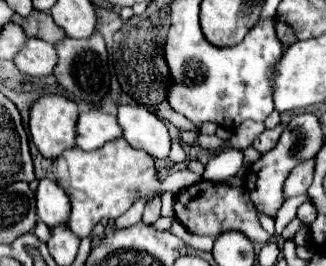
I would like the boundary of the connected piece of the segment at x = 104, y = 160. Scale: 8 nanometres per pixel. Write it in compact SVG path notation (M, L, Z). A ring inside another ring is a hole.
M123 137L113 139L95 151L83 151L79 147L71 147L67 151L63 151L63 155L59 155L53 161L53 167L59 175L59 177L55 177L57 183L65 189L65 193L71 199L69 227L77 237L87 237L91 233L93 225L97 225L101 221L101 217L117 219L141 195L149 197L149 195L161 191L176 193L201 179L201 176L184 169L172 173L170 185L162 185L162 182L155 179L153 157L143 151L135 151L131 145L125 143ZM61 167L65 167L65 173Z

